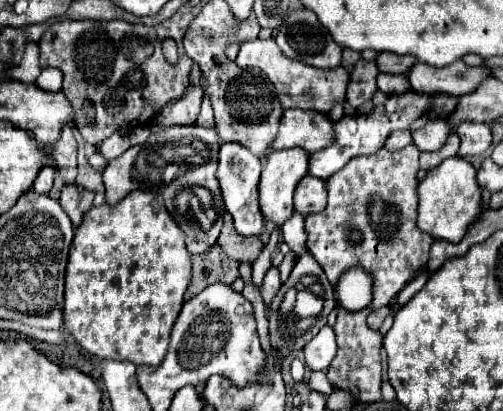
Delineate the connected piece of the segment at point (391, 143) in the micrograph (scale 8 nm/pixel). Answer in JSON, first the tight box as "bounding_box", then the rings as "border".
{"bounding_box":[386,131,412,151],"border":[[[392,131],[386,139],[386,149],[390,151],[398,151],[402,147],[406,147],[408,143],[412,143],[412,137],[410,137],[410,131]]]}

